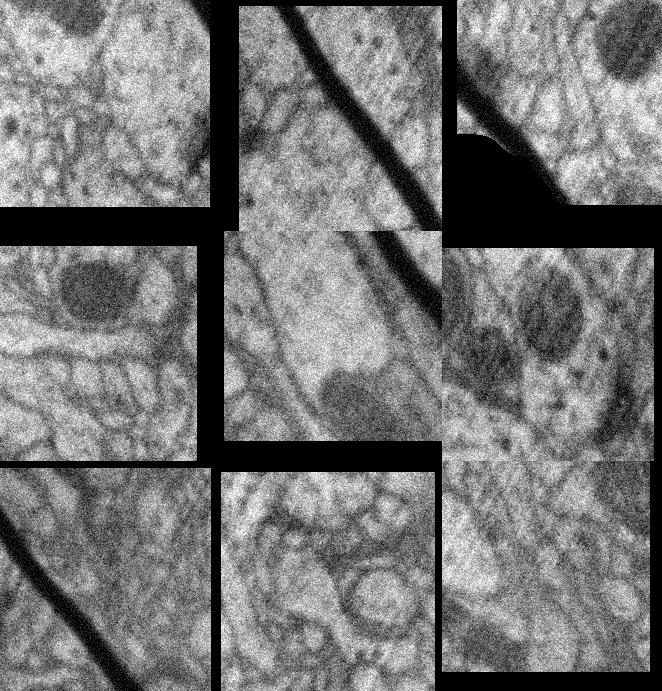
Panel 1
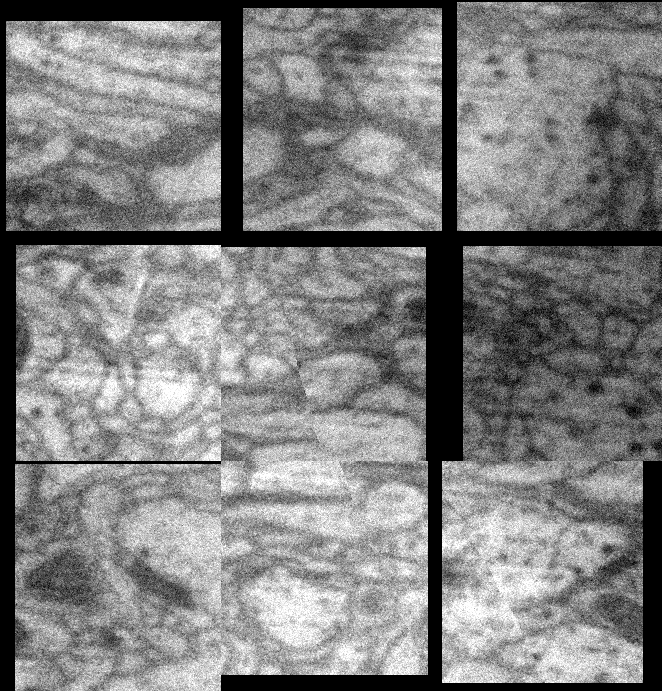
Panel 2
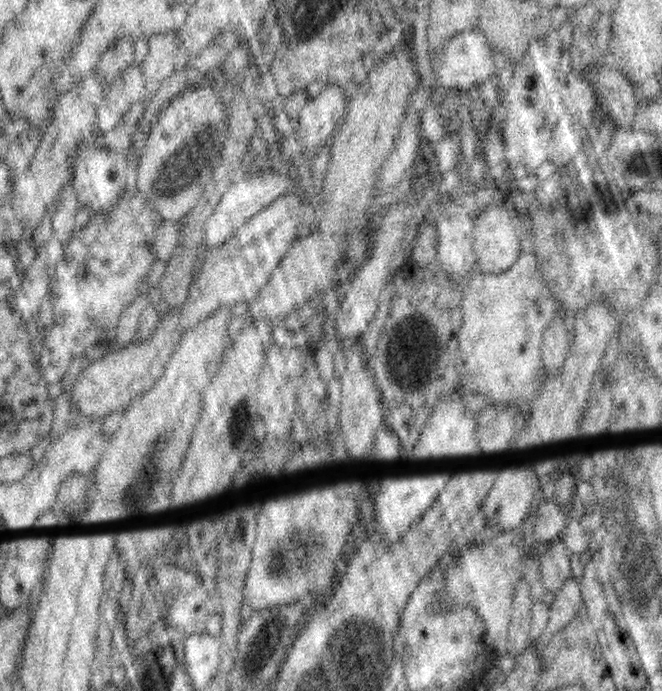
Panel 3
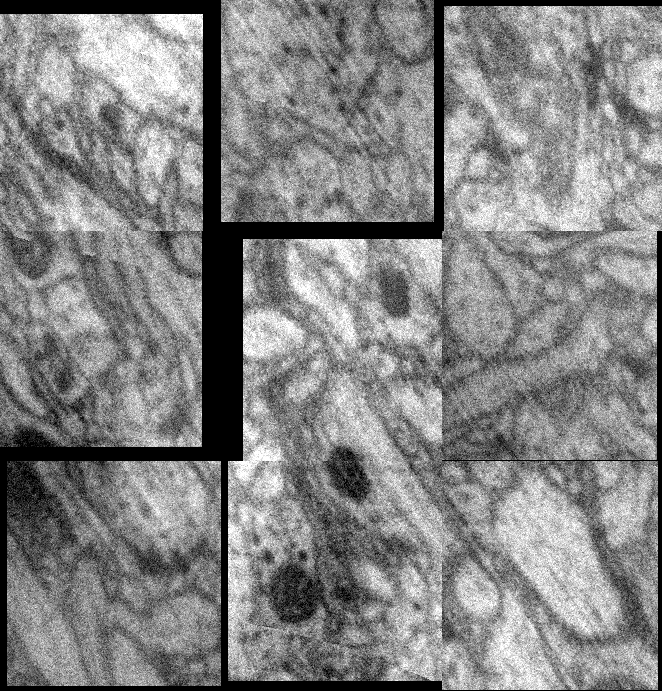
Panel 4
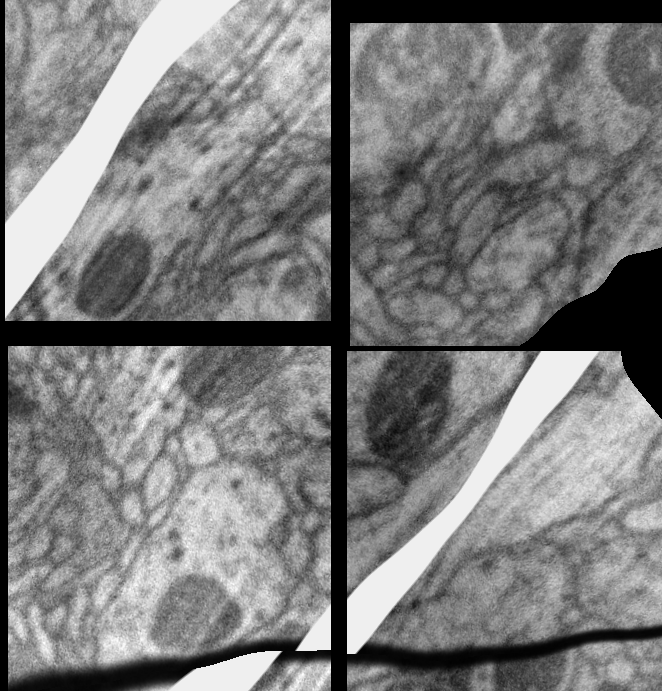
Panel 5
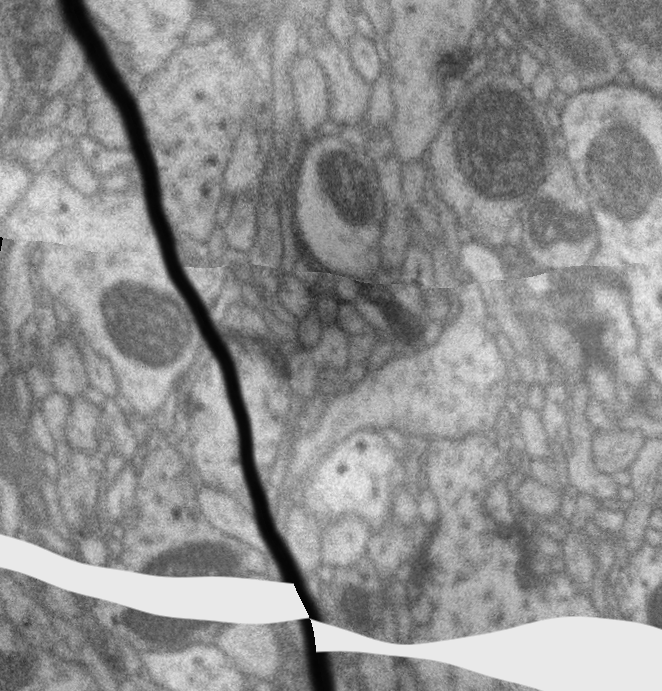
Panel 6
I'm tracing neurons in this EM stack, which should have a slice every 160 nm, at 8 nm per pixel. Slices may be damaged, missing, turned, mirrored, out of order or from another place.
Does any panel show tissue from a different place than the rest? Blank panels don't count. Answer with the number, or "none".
none

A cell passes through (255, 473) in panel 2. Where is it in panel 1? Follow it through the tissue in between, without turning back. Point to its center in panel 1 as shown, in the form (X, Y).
(331, 325)

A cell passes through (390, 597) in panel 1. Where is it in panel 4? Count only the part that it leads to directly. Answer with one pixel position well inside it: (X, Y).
(188, 625)

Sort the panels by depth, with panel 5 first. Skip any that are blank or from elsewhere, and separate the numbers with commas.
5, 6, 1, 2, 4, 3

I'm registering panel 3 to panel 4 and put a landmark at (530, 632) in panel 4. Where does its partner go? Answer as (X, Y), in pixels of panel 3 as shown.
(438, 557)

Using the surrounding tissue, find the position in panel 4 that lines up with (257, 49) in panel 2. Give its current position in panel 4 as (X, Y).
(250, 471)

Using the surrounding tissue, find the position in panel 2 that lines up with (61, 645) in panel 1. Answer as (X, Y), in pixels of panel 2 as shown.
(12, 46)

